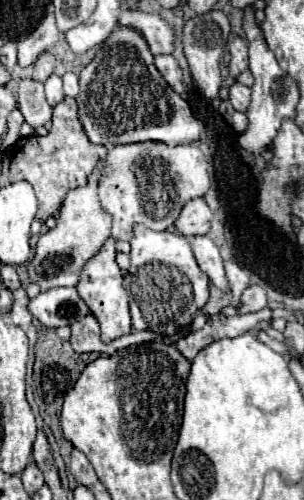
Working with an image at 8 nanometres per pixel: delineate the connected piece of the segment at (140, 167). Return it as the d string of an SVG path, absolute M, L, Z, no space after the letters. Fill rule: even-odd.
M144 141L144 143L124 143L124 145L112 145L106 159L102 161L102 175L98 181L98 195L100 195L100 205L102 209L112 217L112 229L110 235L118 241L130 241L132 239L132 225L142 223L152 231L166 231L168 227L174 225L178 219L182 207L194 199L194 197L204 197L208 187L210 187L210 177L208 177L208 161L204 153L190 143L170 147L162 141Z

